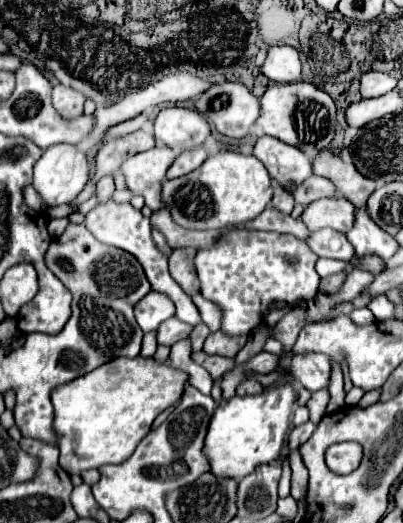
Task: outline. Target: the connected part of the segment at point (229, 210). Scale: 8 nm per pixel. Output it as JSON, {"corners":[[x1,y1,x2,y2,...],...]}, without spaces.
{"corners":[[228,150,210,156,194,172,182,178,164,180,162,184,162,202,170,210,174,222,192,230,228,228,250,222,268,208,272,194,274,188,262,162,256,156,244,156]]}

